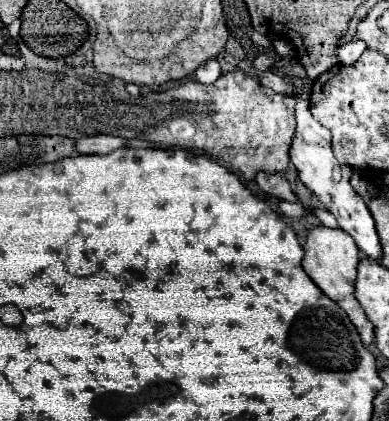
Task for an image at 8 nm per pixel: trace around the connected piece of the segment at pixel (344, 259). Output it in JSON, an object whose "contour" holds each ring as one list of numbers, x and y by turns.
{"contour":[[315,226,307,234,307,244,305,244,305,258,303,258,303,268,305,272,313,278,313,282,335,302,339,304,353,326,357,328,361,342,365,346,373,344,373,324,367,318,363,306,355,298,355,278,357,278,357,262,359,262,359,248,355,246,355,240,347,236,341,228,327,228,327,226]]}

